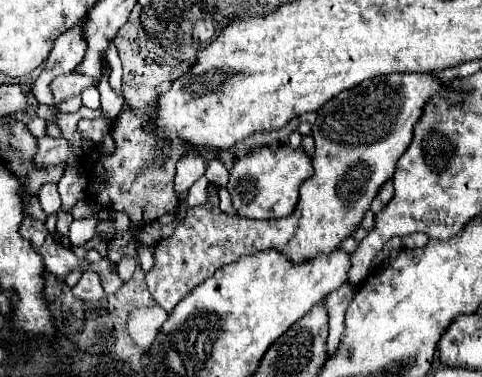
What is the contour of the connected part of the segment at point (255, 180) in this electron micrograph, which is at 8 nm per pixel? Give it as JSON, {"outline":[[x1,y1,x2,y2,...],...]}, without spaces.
{"outline":[[285,144,279,146,277,150,271,150,269,146,263,146,235,160,227,190,231,194,233,208,237,210,239,216,259,218,259,220,283,218,293,214,299,200,299,186,307,178,311,178,311,174,313,174,311,156,307,156,303,148,291,148]]}

